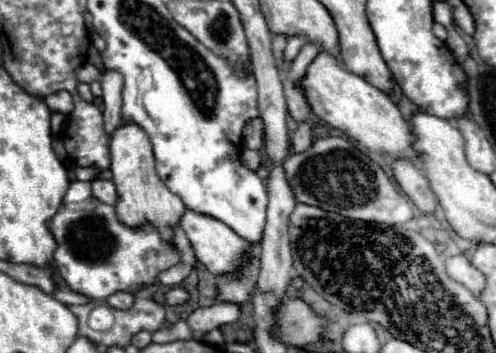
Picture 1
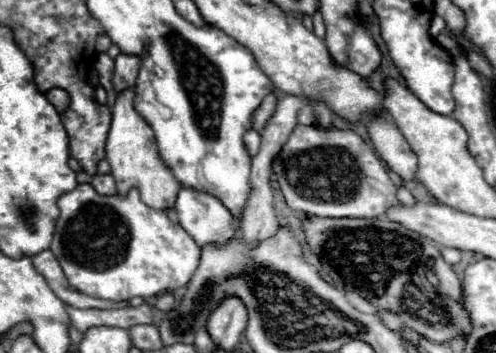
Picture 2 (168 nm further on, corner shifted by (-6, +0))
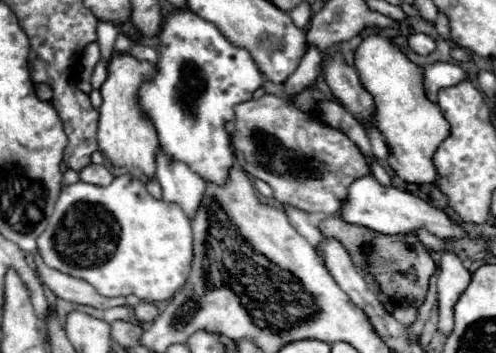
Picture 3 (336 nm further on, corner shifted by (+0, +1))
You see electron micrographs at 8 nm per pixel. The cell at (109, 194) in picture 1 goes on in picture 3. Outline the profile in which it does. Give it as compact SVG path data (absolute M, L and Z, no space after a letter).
M93 163L89 167L85 167L79 173L79 177L81 177L81 181L93 183L93 185L99 185L99 187L107 187L113 181L113 175L103 165L93 165Z

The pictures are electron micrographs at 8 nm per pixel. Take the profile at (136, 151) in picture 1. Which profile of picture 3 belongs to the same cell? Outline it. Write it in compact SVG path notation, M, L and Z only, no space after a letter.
M117 53L109 61L109 77L105 85L101 87L103 105L99 107L99 151L103 153L105 167L113 173L113 177L119 175L135 175L141 183L147 183L155 179L157 169L157 153L159 153L159 139L157 131L149 121L141 117L141 111L137 109L137 85L145 77L153 77L153 65L147 61L137 61L129 53Z

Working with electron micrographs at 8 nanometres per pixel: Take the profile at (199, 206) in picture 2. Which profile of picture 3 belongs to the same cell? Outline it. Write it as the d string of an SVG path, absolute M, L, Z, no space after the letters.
M165 153L157 155L157 173L155 173L161 189L163 189L163 199L167 203L179 205L189 219L195 217L207 183L197 177L187 165L181 165L179 161L173 161L165 157Z

